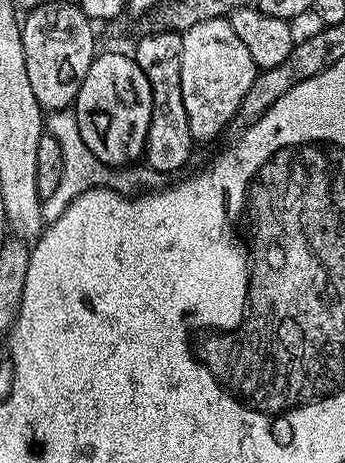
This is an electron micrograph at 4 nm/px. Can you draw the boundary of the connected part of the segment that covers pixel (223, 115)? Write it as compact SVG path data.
M227 18L207 20L190 26L182 33L182 103L186 105L186 118L190 118L193 141L212 140L227 124L236 119L236 111L250 90L257 74L254 58L246 50Z

